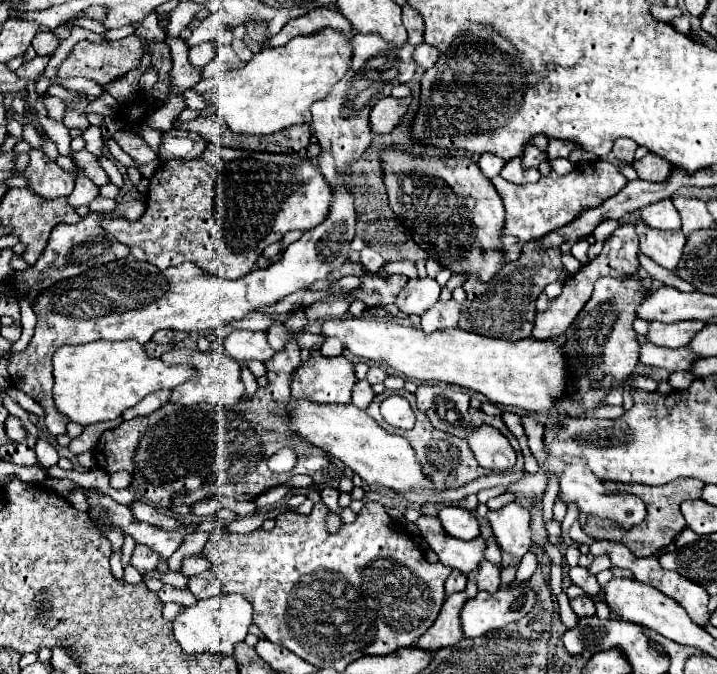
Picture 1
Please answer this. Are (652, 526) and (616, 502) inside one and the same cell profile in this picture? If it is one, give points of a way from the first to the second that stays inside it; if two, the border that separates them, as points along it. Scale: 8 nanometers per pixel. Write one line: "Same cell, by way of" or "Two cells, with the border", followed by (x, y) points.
Two cells, with the border (624, 531), (630, 531), (633, 527), (638, 527), (645, 520), (647, 514), (646, 505), (643, 503), (642, 498), (629, 493)

